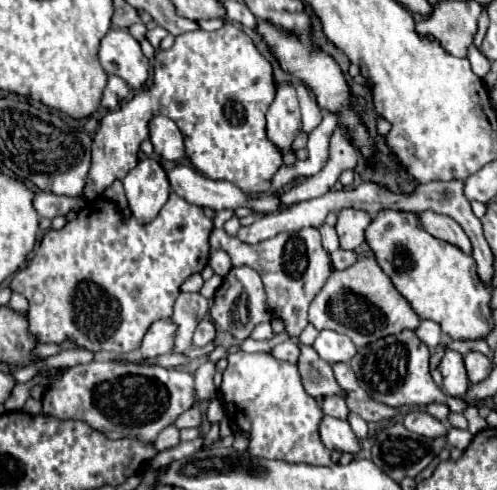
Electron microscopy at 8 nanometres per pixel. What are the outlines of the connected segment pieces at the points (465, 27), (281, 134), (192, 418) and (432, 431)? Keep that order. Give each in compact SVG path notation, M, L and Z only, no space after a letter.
M439 2L427 20L416 24L416 31L425 36L433 34L447 54L467 58L479 16L481 4L477 2Z
M279 80L275 84L275 100L267 112L267 134L277 148L287 154L291 152L291 142L301 130L301 112L293 82Z
M193 406L185 414L181 414L181 418L177 418L175 426L177 428L199 428L201 422L203 422L203 414L201 414L199 406Z
M409 412L403 418L405 428L409 428L411 432L425 436L425 438L437 438L437 436L447 436L447 426L443 422L439 422L437 418L433 418L427 412Z

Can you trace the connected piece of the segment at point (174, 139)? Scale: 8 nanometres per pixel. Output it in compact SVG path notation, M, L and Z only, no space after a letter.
M153 116L149 122L149 140L155 148L155 154L163 160L181 160L185 158L183 136L177 124L167 116Z

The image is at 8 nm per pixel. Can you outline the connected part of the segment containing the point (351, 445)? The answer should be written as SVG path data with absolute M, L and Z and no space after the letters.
M325 416L321 422L321 440L329 450L337 450L337 452L349 452L349 454L357 454L361 450L361 442L357 440L357 436L353 434L351 426L347 424L347 420L339 420L339 418L329 418Z

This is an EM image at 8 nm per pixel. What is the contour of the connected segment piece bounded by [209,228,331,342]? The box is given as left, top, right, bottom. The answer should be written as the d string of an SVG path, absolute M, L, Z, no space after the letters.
M215 228L211 232L211 250L225 250L231 256L233 266L251 266L263 280L267 302L273 316L285 322L285 330L291 340L299 342L301 330L307 326L307 310L309 302L325 284L325 278L331 274L331 258L329 252L321 246L321 236L317 228L303 228L299 232L281 232L273 238L267 238L259 244L245 244L235 236L229 236L223 228Z

